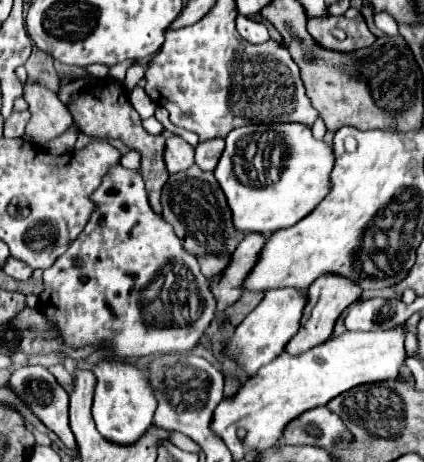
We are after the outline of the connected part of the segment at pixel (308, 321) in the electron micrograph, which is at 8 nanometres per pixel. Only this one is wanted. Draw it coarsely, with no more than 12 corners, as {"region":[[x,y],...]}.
{"region":[[323,276],[307,292],[291,356],[325,344],[341,312],[361,290]]}

